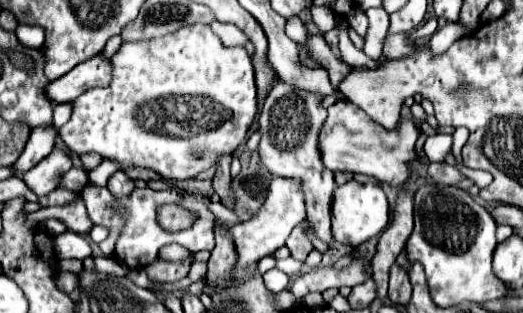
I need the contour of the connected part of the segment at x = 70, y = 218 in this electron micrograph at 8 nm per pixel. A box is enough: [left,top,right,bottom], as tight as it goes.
[25,196,93,234]

